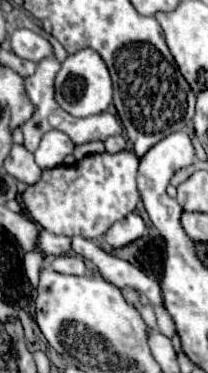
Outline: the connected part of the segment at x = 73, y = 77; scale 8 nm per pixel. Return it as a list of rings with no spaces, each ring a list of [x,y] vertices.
[[[81,49],[61,63],[61,71],[55,77],[55,101],[61,105],[61,109],[71,113],[73,117],[89,117],[103,113],[109,107],[111,97],[113,87],[109,71],[93,49]]]

